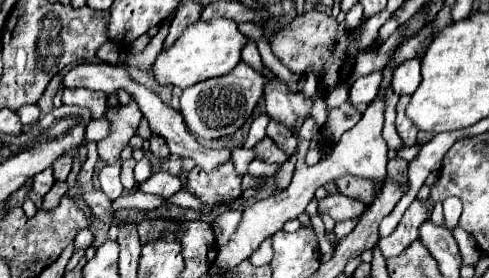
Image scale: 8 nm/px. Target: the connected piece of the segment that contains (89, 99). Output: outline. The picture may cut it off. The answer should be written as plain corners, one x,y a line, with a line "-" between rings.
64,89
62,91
62,103
64,105
78,105
78,107
86,107
92,113
92,119
100,119
108,105
106,105
106,93
100,91
92,91
92,89

